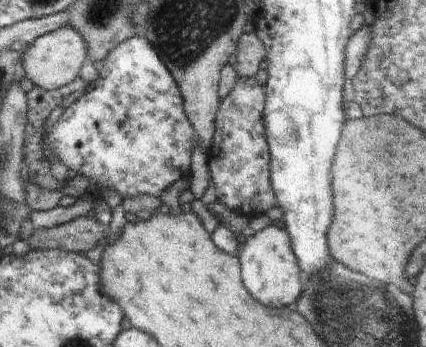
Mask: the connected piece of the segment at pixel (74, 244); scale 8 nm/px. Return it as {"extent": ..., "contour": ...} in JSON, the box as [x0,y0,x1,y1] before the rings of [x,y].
{"extent":[25,214,107,254],"contour":[[[90,214],[49,229],[34,229],[25,241],[33,250],[65,250],[85,254],[106,234],[107,226]]]}

